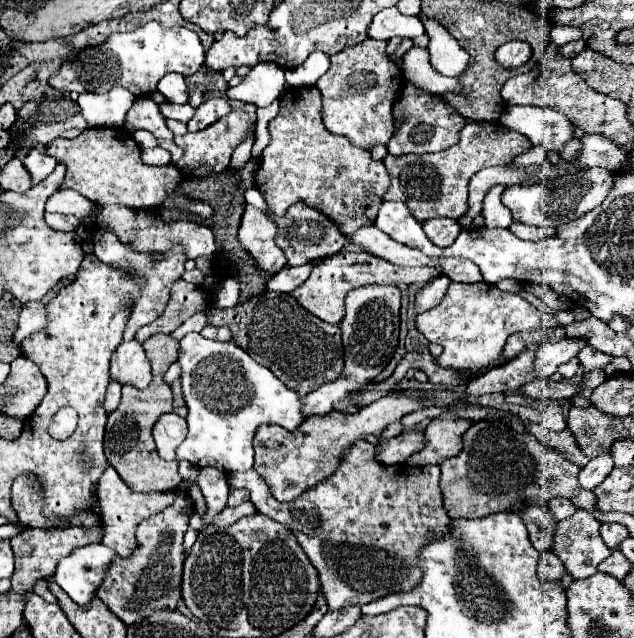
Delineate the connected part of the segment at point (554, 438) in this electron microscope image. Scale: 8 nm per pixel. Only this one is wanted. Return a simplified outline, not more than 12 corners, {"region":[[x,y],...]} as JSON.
{"region":[[528,423],[532,435],[580,467],[590,461],[580,453],[568,427],[560,433]]}

